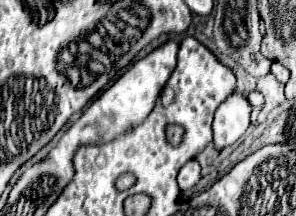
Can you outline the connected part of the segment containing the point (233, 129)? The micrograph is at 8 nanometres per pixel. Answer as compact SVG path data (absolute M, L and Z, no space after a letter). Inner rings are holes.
M232 94L214 114L214 146L222 150L236 144L250 126L250 104L244 96Z

